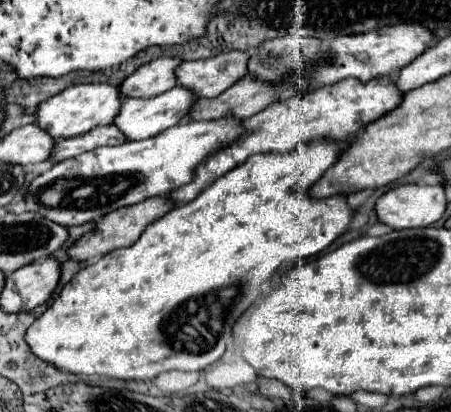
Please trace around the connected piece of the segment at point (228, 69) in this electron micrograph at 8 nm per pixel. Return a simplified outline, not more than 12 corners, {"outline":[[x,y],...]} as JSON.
{"outline":[[230,51],[176,67],[178,85],[212,99],[246,73]]}

